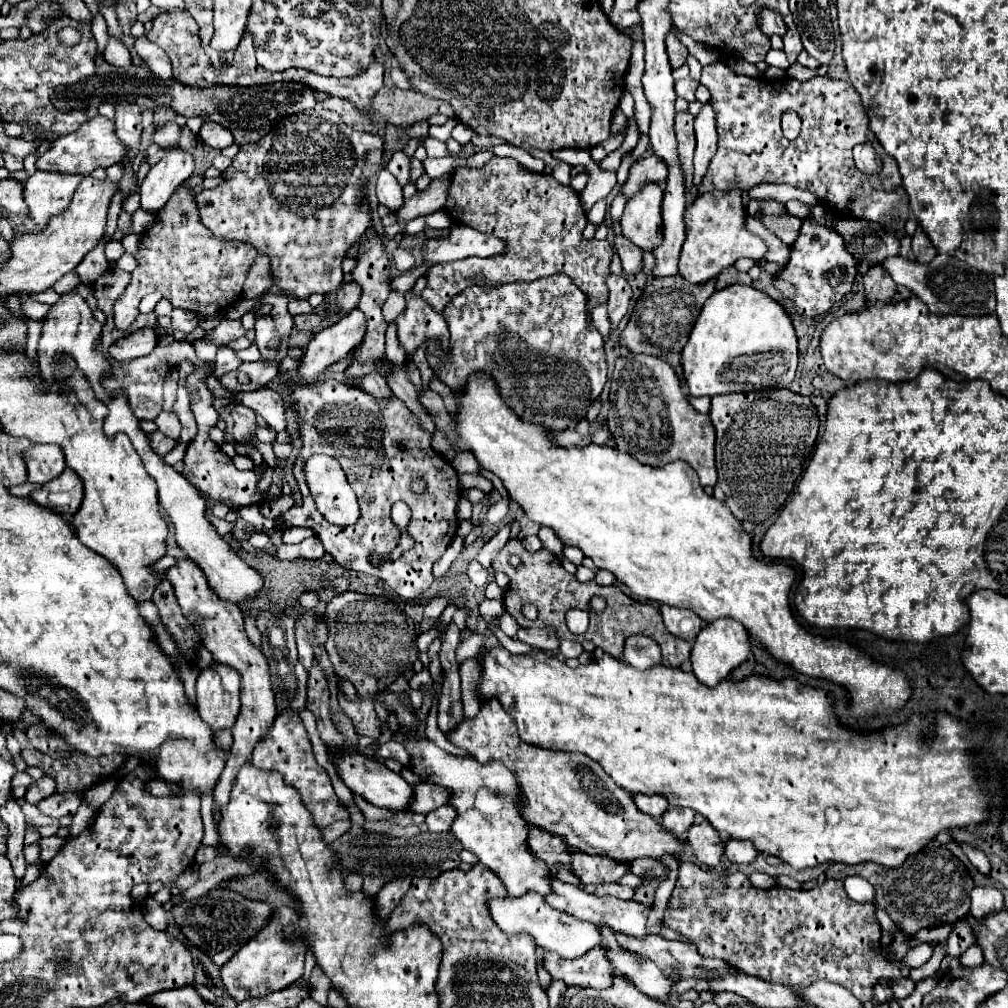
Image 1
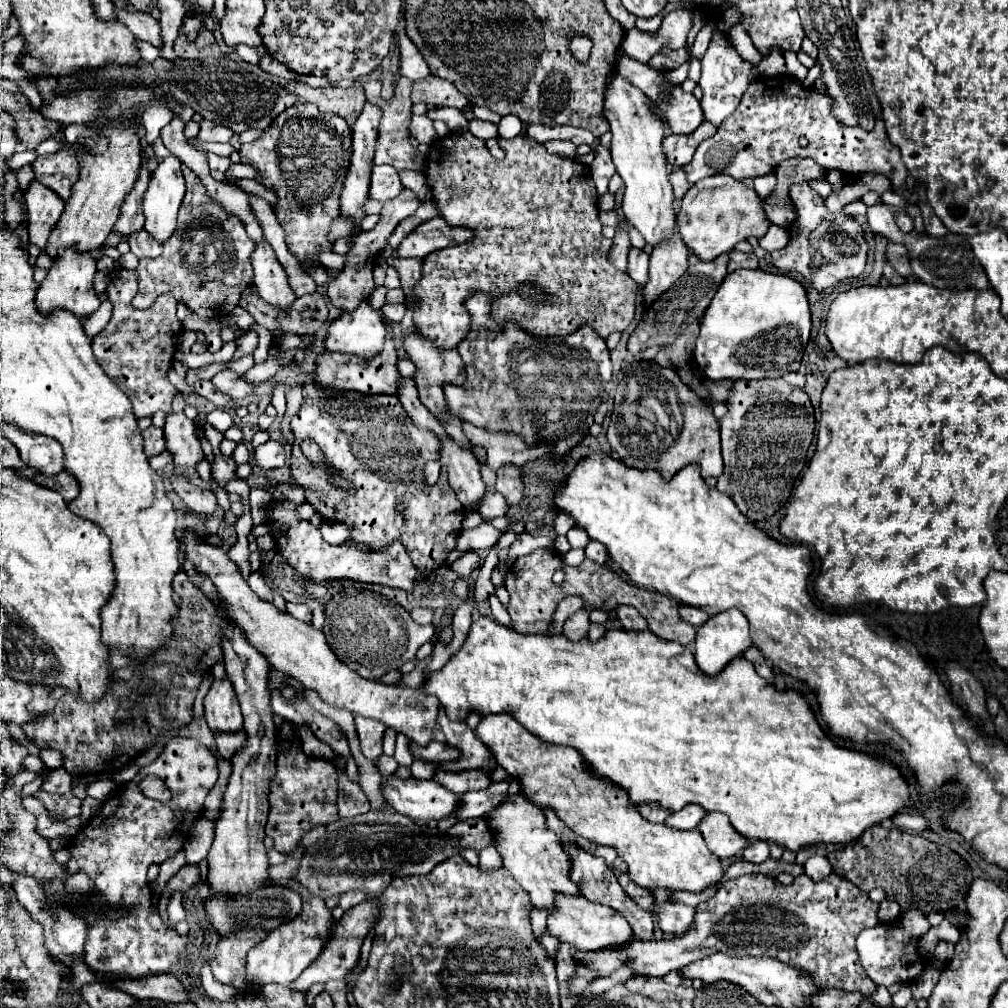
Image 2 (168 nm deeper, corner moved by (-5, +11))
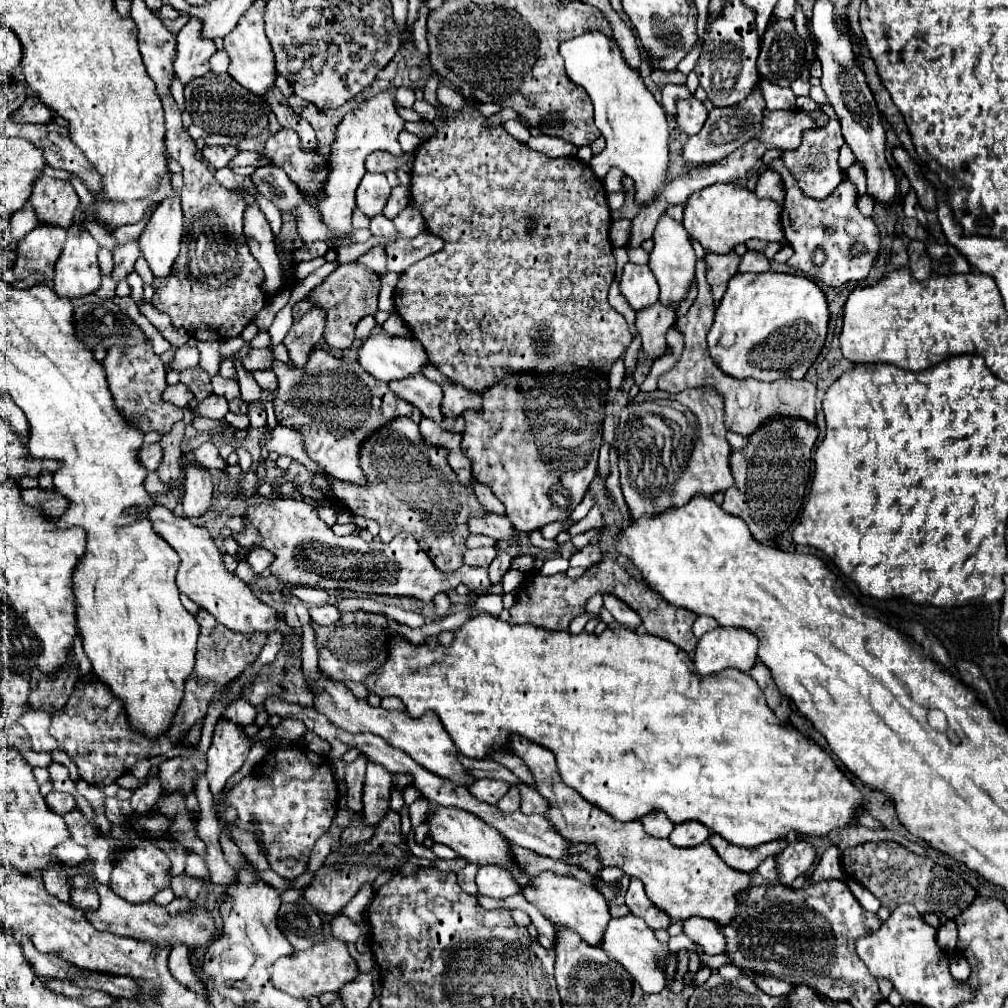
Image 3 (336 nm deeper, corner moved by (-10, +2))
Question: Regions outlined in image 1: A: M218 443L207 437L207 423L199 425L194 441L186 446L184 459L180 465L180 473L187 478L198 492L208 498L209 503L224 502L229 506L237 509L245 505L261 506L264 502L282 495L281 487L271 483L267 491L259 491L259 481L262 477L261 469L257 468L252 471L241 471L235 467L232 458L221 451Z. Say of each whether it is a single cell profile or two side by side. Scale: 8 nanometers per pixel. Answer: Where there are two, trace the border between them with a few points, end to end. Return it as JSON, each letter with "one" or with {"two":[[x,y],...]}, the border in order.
{"A":"one"}

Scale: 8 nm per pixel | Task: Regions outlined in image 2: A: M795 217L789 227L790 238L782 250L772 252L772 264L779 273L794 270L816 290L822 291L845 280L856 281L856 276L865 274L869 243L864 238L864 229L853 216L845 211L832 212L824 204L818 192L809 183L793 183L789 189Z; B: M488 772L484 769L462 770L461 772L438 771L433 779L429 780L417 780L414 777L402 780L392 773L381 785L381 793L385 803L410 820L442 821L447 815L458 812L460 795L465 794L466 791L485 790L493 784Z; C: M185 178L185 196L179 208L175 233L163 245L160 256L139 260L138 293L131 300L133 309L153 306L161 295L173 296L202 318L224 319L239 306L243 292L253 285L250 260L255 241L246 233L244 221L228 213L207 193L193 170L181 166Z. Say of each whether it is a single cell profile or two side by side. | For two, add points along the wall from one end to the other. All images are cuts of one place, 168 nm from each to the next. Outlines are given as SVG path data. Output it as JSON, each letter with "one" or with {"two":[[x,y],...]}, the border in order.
{"A":"one","B":{"two":[[433,779],[446,787],[458,797]]},"C":"one"}

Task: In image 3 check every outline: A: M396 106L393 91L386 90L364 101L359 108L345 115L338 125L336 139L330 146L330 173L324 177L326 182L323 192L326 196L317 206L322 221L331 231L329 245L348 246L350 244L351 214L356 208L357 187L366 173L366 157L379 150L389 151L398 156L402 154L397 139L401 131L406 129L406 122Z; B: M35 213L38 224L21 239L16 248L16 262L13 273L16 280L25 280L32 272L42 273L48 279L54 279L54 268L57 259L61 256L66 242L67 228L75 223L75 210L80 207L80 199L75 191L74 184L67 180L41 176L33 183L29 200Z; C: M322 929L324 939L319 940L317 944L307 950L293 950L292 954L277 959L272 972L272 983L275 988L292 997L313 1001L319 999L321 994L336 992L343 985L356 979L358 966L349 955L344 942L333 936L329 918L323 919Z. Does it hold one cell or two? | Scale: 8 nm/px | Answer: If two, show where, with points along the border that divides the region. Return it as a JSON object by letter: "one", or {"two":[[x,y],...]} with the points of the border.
{"A":"one","B":{"two":[[38,222],[56,224],[66,230]]},"C":"one"}

